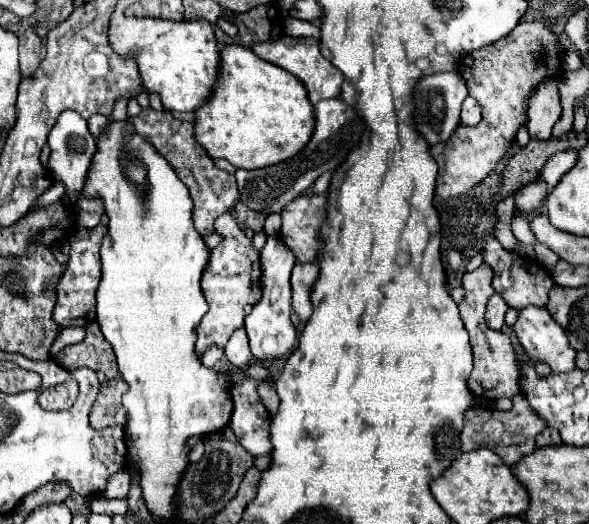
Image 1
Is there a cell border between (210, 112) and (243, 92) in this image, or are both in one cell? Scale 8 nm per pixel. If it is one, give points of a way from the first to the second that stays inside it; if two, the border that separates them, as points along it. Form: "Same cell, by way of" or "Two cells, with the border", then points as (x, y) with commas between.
Same cell, by way of (228, 109)

